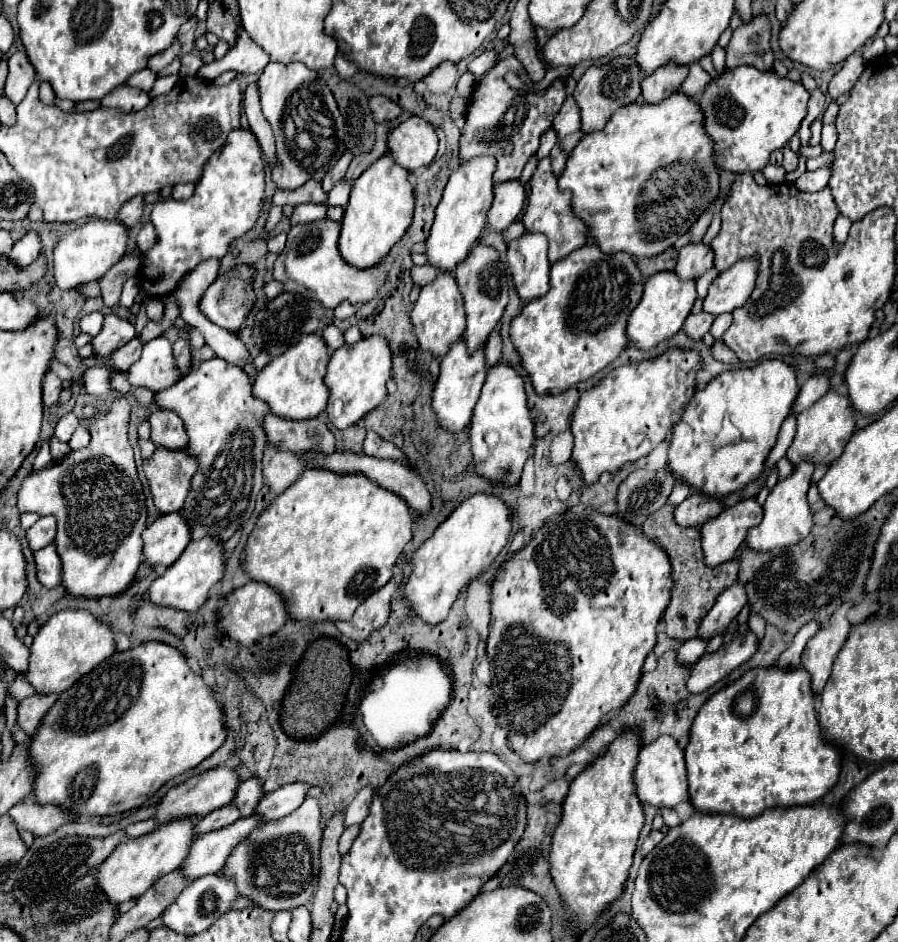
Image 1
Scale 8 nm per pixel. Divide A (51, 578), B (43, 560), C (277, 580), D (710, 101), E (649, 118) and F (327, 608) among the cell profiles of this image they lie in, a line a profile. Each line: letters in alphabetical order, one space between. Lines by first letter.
A B
C F
D
E

